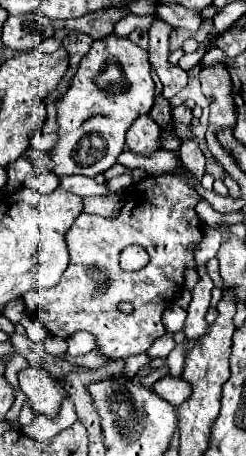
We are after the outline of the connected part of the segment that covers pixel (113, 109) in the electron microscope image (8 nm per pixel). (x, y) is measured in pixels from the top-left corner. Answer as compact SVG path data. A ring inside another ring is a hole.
M114 33L102 39L96 39L90 51L86 53L86 57L82 59L70 89L56 103L60 139L58 139L58 145L52 149L54 173L58 177L64 177L64 175L96 177L98 173L104 173L106 169L110 169L116 157L122 153L126 131L140 115L152 109L152 103L154 103L154 81L150 75L148 51L132 43L128 37L118 37ZM102 75L104 75L104 81L108 83L120 83L118 89L100 87L96 79ZM92 133L100 135L106 141L104 155L98 161L92 161L92 157L80 155L76 151L78 141Z

